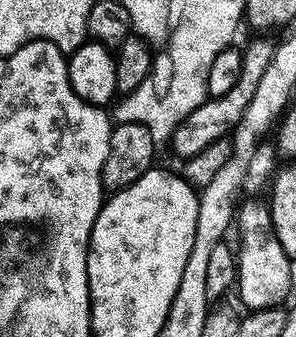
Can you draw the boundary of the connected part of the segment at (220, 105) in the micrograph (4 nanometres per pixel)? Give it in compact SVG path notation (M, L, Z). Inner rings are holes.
M258 35L255 41L250 41L244 45L242 70L240 71L240 79L236 79L236 84L230 90L224 91L224 95L207 99L200 107L196 107L196 111L192 111L192 115L188 115L188 119L184 123L180 123L180 127L176 129L172 138L174 153L179 159L196 155L196 151L202 151L204 147L208 147L208 143L214 143L216 139L230 137L233 134L234 128L238 126L244 115L244 111L248 111L248 103L252 103L252 95L256 92L256 87L259 85L264 71L268 68L268 63L272 63L275 42L269 41L266 37L269 36Z

